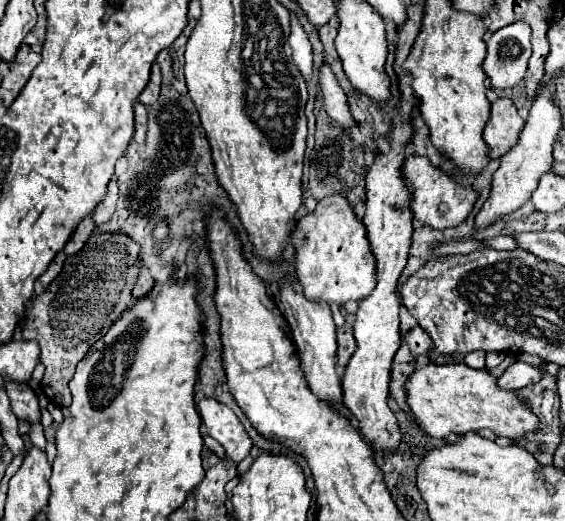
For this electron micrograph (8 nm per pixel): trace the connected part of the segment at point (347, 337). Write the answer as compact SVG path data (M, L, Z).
M345 323L343 327L337 329L337 367L345 367L351 355L355 353L355 337L353 337L353 327Z

